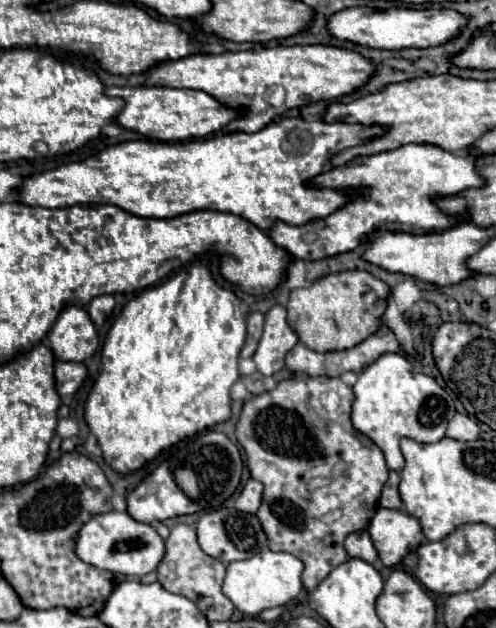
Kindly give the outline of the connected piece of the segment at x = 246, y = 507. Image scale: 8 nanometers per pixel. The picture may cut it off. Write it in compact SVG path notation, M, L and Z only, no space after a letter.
M248 480L246 486L242 488L240 496L236 498L234 508L240 512L254 514L260 508L260 502L262 502L262 484L256 480Z

